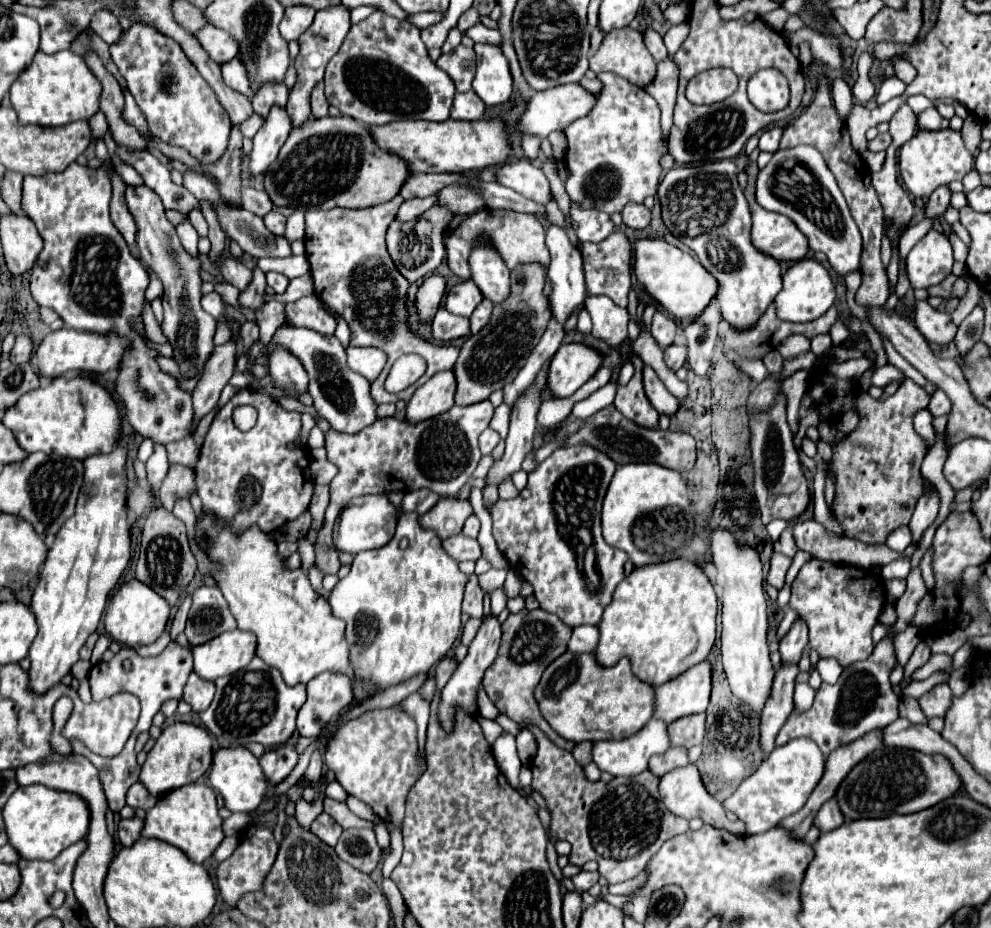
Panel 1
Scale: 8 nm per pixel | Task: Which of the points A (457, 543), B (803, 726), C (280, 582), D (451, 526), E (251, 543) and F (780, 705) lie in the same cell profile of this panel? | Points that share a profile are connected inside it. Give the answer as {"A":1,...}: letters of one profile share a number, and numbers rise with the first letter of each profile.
{"A":1,"B":2,"C":3,"D":4,"E":3,"F":5}

